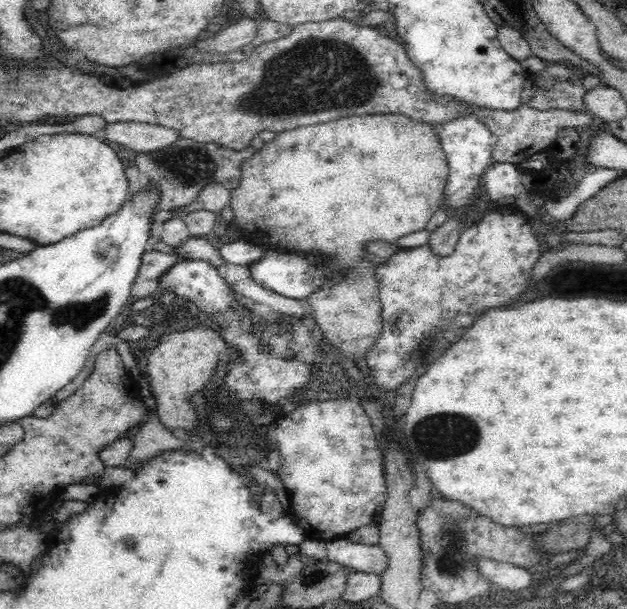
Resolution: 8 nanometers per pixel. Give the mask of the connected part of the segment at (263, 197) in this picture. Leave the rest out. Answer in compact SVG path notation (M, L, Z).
M378 113L376 115L364 114L362 115L362 117L354 115L342 117L336 120L326 121L320 124L302 126L296 129L286 129L282 132L276 132L275 137L270 141L264 142L263 146L253 154L252 158L244 159L244 161L240 163L240 183L238 183L238 187L236 187L236 189L230 190L230 201L228 203L228 206L232 208L231 223L236 224L237 230L239 231L243 239L250 241L250 243L252 244L259 245L264 250L272 250L275 252L282 251L287 253L294 252L298 254L304 254L307 256L319 257L319 259L322 260L322 262L326 260L328 264L333 265L330 267L330 269L328 269L328 273L325 273L324 269L324 281L322 281L322 285L320 285L319 289L316 289L316 292L310 293L310 295L306 297L306 303L308 305L308 308L311 309L310 313L312 317L314 317L316 324L322 331L324 337L326 337L326 339L328 339L332 347L336 349L336 353L338 353L338 355L342 355L342 359L346 359L349 362L353 362L357 367L355 363L357 360L363 360L364 363L366 363L365 355L367 354L368 349L372 347L373 343L379 338L379 335L383 330L383 318L381 317L382 305L381 301L379 301L379 281L377 281L377 277L375 277L375 269L377 263L371 261L371 259L368 259L366 255L364 255L364 247L366 247L366 243L370 243L370 241L388 241L388 243L396 243L398 239L404 237L405 235L424 230L426 228L426 225L428 225L427 221L430 221L430 217L432 217L432 215L434 215L434 213L436 213L436 211L440 209L440 204L444 197L444 188L448 181L448 174L448 159L447 157L445 157L444 150L441 148L441 141L439 140L439 137L437 137L437 133L435 132L434 127L430 124L416 123L413 119L410 119L405 114Z

